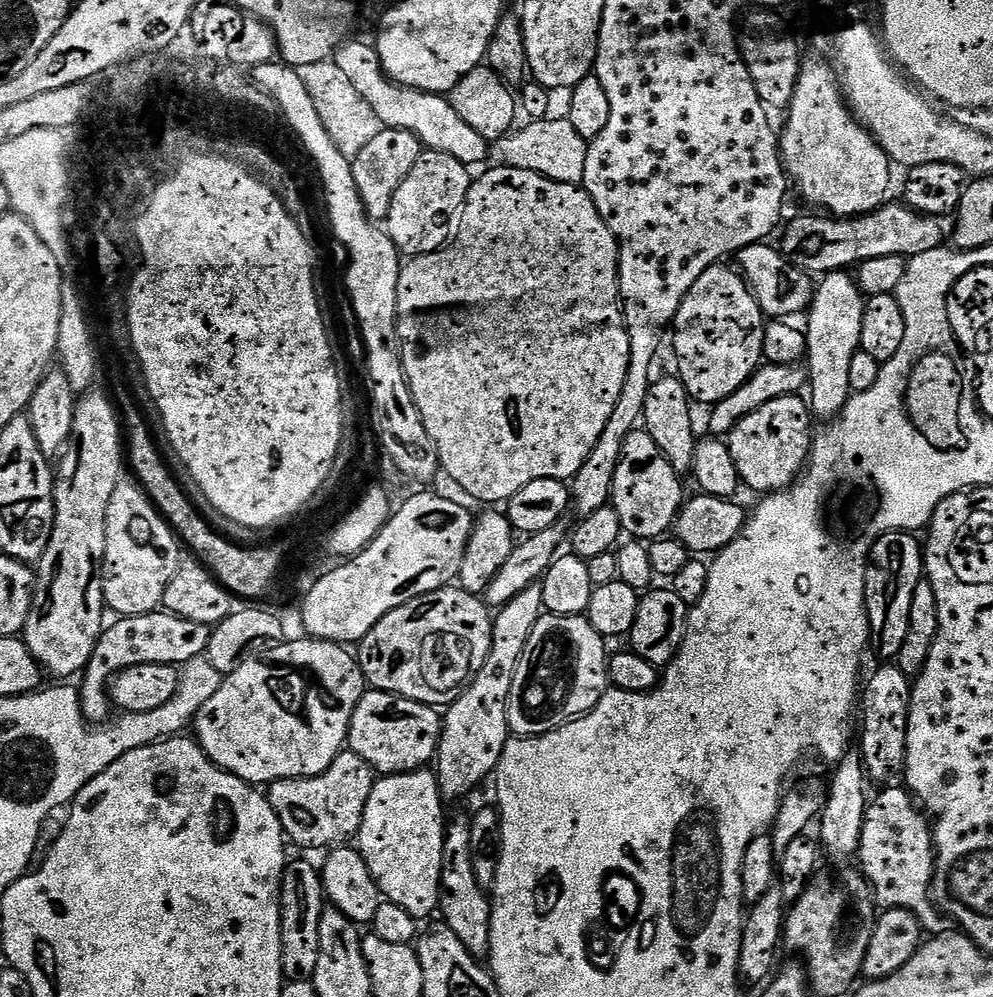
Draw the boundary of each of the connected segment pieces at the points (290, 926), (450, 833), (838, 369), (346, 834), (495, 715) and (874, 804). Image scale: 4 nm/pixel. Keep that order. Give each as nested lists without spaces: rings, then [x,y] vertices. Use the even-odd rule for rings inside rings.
[[[289,859],[280,883],[280,933],[282,934],[282,970],[285,981],[311,981],[318,970],[320,957],[320,923],[326,907],[322,872],[308,860]]]
[[[460,816],[449,823],[444,829],[444,849],[442,850],[442,878],[440,879],[440,906],[438,909],[443,923],[458,934],[462,946],[470,950],[477,958],[488,955],[490,946],[490,918],[492,917],[492,902],[489,893],[478,886],[478,878],[474,878],[474,862],[472,861],[473,846],[470,838],[472,825],[469,817]]]
[[[848,270],[826,272],[825,274],[821,275],[812,293],[812,303],[806,312],[806,317],[808,316],[808,328],[806,327],[806,331],[804,332],[806,346],[808,347],[808,351],[806,353],[806,380],[810,385],[810,392],[812,388],[812,396],[810,395],[810,411],[813,417],[820,419],[821,416],[821,421],[828,422],[839,416],[842,409],[844,409],[846,406],[846,402],[851,396],[854,395],[852,387],[850,386],[850,362],[852,359],[854,359],[854,354],[860,351],[860,343],[862,342],[862,314],[864,313],[865,299],[865,294],[861,292],[860,287],[857,284],[857,277]]]
[[[345,750],[317,776],[295,776],[293,780],[275,780],[267,785],[266,795],[278,822],[282,822],[284,835],[300,848],[331,850],[344,846],[351,838],[359,837],[366,802],[378,779],[377,773],[358,754]]]
[[[537,582],[522,590],[522,594],[510,598],[510,602],[495,613],[490,654],[486,662],[482,662],[482,670],[478,670],[463,694],[447,705],[442,716],[434,771],[445,801],[460,800],[470,795],[487,776],[489,779],[495,773],[502,750],[510,739],[508,703],[510,690],[514,686],[514,674],[526,650],[526,642],[530,642],[530,634],[545,612],[543,586]]]
[[[907,787],[888,788],[871,797],[864,815],[859,871],[863,872],[881,909],[910,910],[920,919],[920,927],[928,934],[944,934],[950,924],[932,903],[932,875],[936,869],[934,828],[929,817],[918,807]]]

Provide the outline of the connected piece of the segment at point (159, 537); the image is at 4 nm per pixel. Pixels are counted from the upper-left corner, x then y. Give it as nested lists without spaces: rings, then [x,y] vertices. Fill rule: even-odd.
[[[121,479],[114,494],[110,494],[108,507],[108,545],[102,573],[103,603],[111,611],[113,608],[120,618],[157,611],[163,605],[170,578],[174,578],[180,568],[180,548],[182,544],[176,533],[156,511],[155,504],[148,499],[139,483]]]

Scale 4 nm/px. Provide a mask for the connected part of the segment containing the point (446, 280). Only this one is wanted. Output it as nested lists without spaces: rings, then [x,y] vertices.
[[[495,170],[488,176],[488,180],[473,179],[471,193],[464,203],[464,218],[462,221],[462,234],[455,237],[454,242],[447,245],[446,250],[431,252],[423,258],[412,258],[407,261],[406,266],[400,269],[400,357],[402,366],[408,374],[408,385],[416,398],[418,410],[424,413],[424,425],[426,434],[432,436],[433,442],[440,450],[440,467],[446,470],[476,500],[500,500],[506,502],[513,492],[520,489],[521,484],[534,482],[541,476],[553,478],[571,478],[576,475],[577,468],[582,466],[586,458],[590,458],[592,444],[598,442],[602,430],[606,430],[608,413],[614,410],[616,398],[622,394],[624,385],[624,372],[630,366],[630,338],[624,327],[624,309],[618,299],[618,241],[614,233],[606,226],[606,222],[601,220],[598,214],[598,206],[592,204],[592,199],[586,195],[583,187],[559,184],[553,180],[546,180],[542,174],[533,172],[518,172],[515,170]]]

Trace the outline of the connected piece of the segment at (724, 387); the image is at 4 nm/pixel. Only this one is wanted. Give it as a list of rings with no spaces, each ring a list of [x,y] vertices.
[[[721,262],[708,268],[690,286],[686,298],[682,298],[682,308],[678,310],[670,336],[670,344],[672,340],[676,351],[675,371],[697,405],[711,406],[722,398],[730,398],[764,360],[764,311],[748,281],[735,267],[726,265]]]

